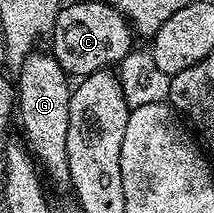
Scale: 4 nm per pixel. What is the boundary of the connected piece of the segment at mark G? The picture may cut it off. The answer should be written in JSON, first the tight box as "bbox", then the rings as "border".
{"bbox":[17,50,72,190],"border":[[[36,50],[17,70],[17,120],[23,123],[23,136],[46,179],[64,190],[70,189],[69,174],[69,102],[72,85],[63,67],[47,50]]]}

